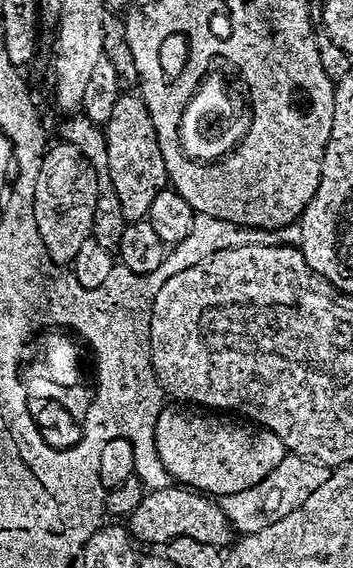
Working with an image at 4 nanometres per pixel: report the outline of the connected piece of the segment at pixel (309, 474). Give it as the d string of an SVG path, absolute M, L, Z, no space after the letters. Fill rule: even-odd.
M288 454L280 466L276 466L276 470L272 470L272 474L268 474L268 478L261 480L253 490L221 497L222 510L235 533L249 534L264 530L264 526L272 526L272 522L280 522L280 518L292 514L292 510L296 510L296 506L300 506L304 498L308 498L312 490L317 490L330 474L331 469L324 464Z

